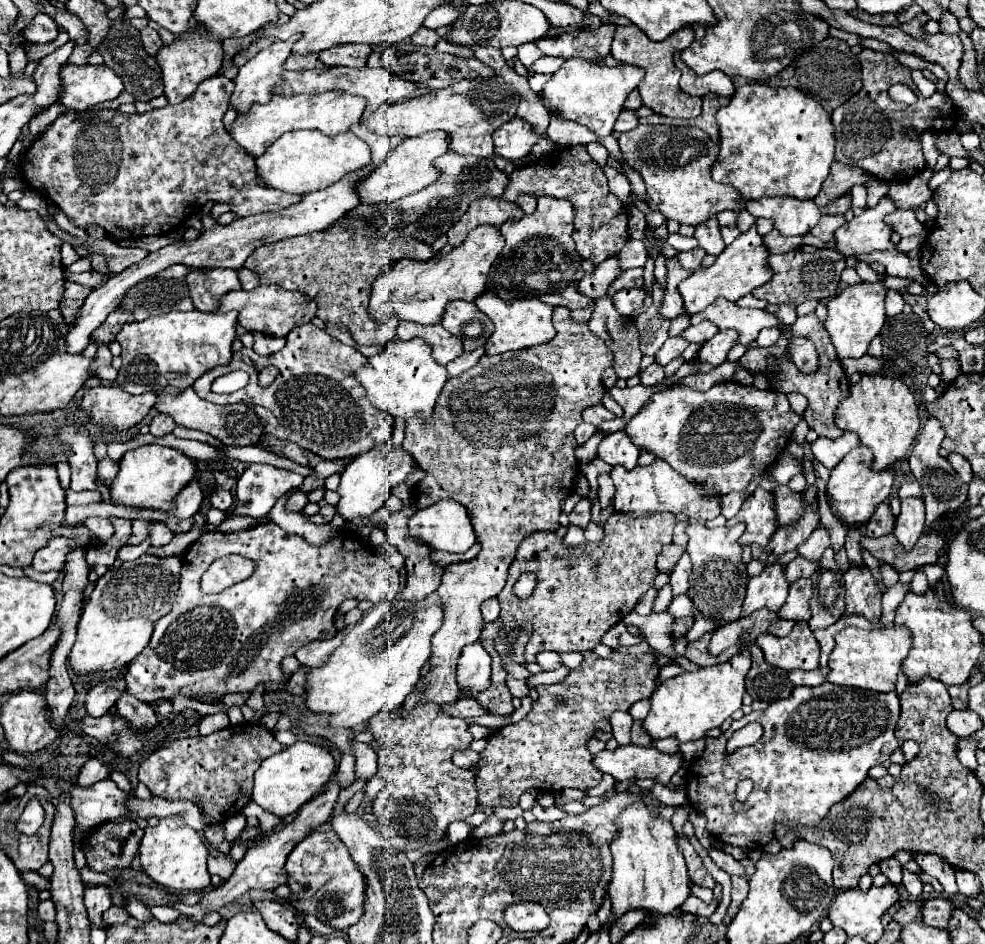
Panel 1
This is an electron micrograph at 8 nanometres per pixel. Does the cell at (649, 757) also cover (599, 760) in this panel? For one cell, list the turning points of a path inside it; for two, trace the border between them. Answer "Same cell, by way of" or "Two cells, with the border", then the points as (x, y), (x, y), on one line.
Same cell, by way of (624, 768)

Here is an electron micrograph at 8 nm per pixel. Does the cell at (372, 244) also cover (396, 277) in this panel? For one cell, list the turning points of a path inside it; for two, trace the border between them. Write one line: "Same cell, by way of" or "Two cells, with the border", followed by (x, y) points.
Two cells, with the border (369, 306), (370, 291), (375, 280), (383, 272), (391, 269), (397, 263), (397, 260), (407, 257), (408, 259), (427, 261), (431, 258)

